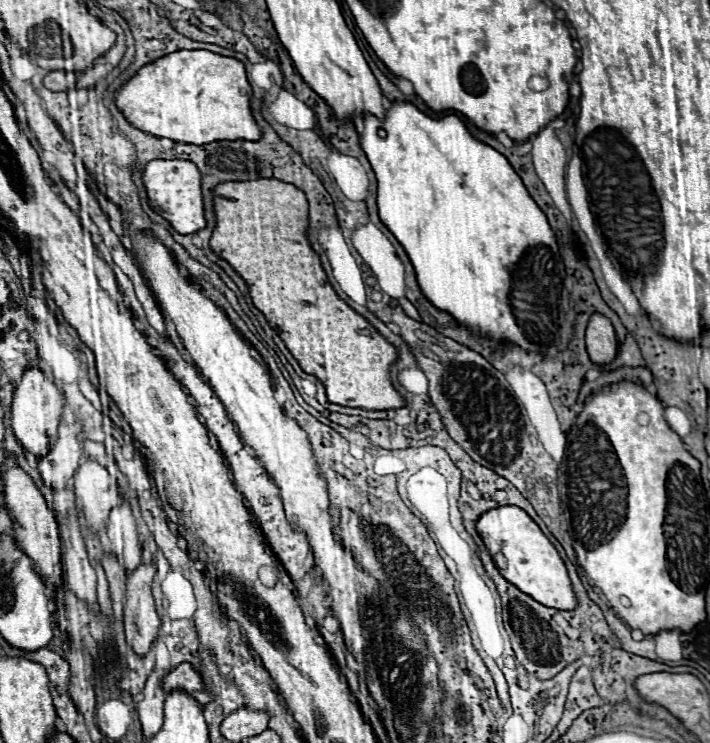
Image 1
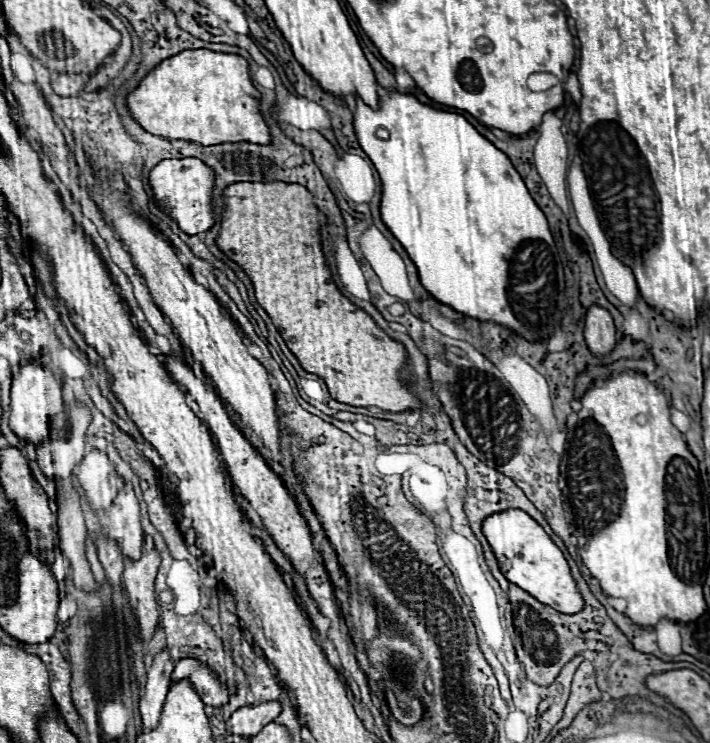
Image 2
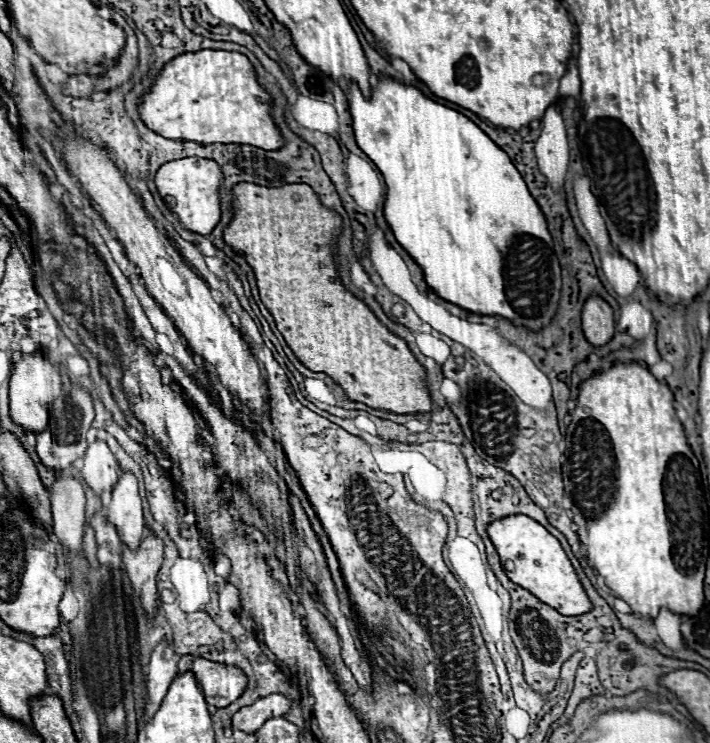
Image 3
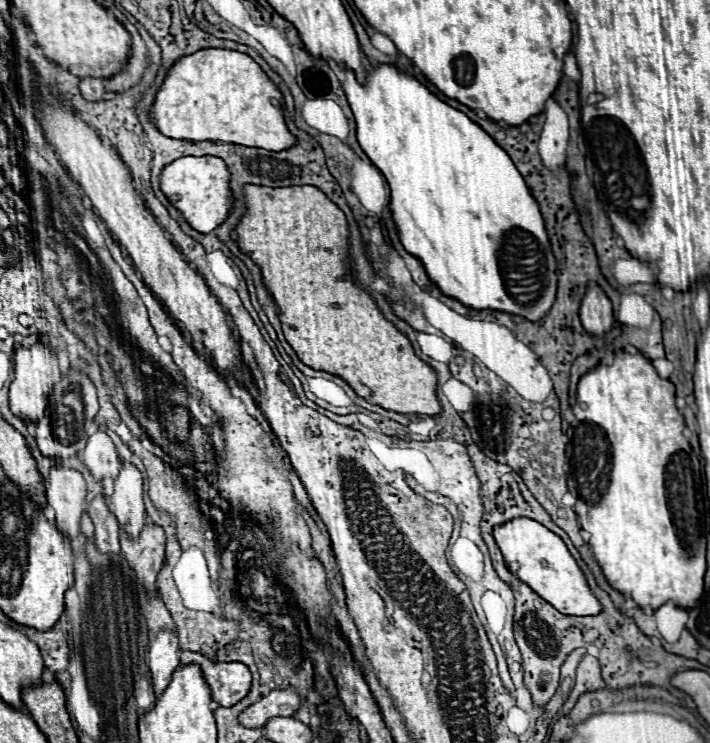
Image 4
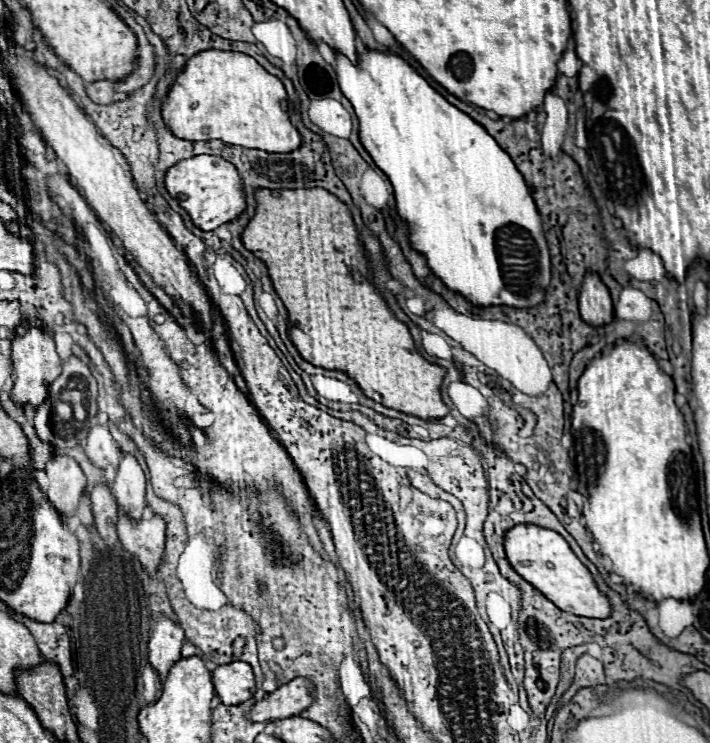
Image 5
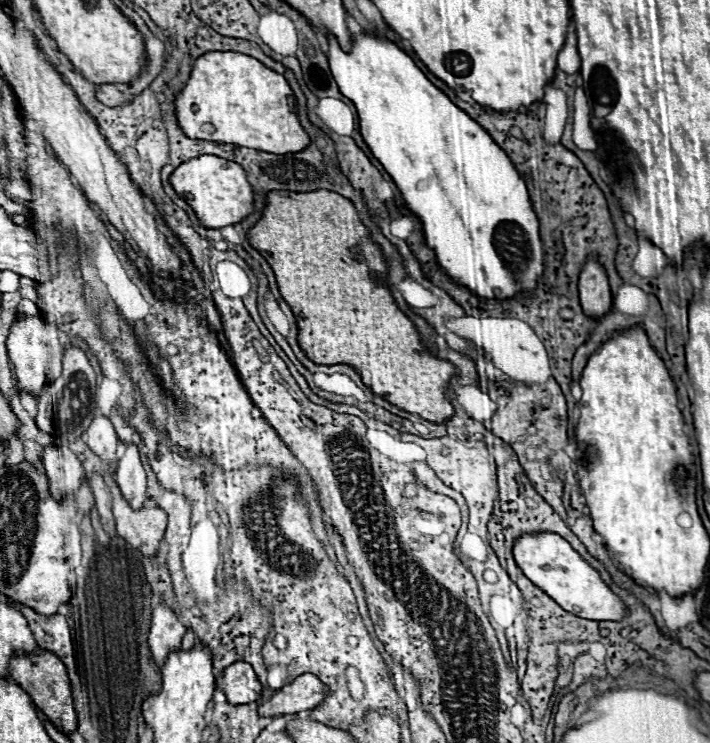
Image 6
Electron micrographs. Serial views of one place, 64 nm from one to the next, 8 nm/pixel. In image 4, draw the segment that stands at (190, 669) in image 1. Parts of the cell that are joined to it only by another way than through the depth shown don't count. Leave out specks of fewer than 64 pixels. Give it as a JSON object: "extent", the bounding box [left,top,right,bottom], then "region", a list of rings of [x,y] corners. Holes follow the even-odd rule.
{"extent":[180,650,252,706],"region":[[[182,650],[180,652],[180,662],[190,664],[196,662],[200,664],[204,678],[212,690],[212,700],[218,702],[220,706],[234,706],[246,694],[250,692],[252,686],[252,674],[246,664],[242,662],[216,662],[212,664],[208,658],[204,658],[198,652],[192,650]]]}

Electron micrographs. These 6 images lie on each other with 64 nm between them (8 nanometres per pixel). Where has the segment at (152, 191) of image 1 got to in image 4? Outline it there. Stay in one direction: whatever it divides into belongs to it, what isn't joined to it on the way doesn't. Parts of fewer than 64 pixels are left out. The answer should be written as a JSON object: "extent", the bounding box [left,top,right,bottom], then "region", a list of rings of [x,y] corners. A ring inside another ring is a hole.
{"extent":[160,156,234,234],"region":[[[184,156],[168,164],[160,174],[160,188],[166,198],[184,214],[190,226],[202,234],[218,228],[234,208],[230,190],[230,170],[222,158],[216,156]]]}

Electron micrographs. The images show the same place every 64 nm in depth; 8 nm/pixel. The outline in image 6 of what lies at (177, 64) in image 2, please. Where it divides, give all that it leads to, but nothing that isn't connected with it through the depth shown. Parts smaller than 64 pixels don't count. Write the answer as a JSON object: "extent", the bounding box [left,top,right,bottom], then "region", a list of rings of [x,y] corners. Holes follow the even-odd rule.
{"extent":[176,52,310,154],"region":[[[208,52],[194,62],[192,76],[182,92],[176,94],[176,116],[178,124],[188,138],[208,140],[208,142],[226,142],[236,146],[246,146],[270,154],[288,154],[302,152],[310,146],[310,136],[302,128],[298,116],[290,108],[292,88],[282,74],[266,68],[256,58],[250,58],[240,52]]]}

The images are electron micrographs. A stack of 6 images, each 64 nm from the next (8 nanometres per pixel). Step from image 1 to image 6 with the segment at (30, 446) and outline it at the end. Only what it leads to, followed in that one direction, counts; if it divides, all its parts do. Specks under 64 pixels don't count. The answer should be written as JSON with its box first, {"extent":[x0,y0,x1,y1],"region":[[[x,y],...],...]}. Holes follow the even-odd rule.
{"extent":[6,314,64,394],"region":[[[22,314],[22,316],[18,316],[16,322],[10,328],[6,346],[8,346],[8,356],[10,356],[10,362],[14,366],[20,390],[40,394],[40,390],[44,388],[46,382],[52,382],[54,378],[58,378],[58,374],[62,370],[64,346],[60,344],[56,324],[48,322],[42,314],[34,314],[34,316]]]}

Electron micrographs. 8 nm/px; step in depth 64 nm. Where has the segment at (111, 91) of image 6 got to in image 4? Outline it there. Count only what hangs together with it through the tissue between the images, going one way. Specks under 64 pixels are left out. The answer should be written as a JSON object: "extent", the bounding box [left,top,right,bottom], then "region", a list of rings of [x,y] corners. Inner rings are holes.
{"extent":[78,78,106,102],"region":[[[82,78],[78,88],[80,88],[82,96],[84,96],[86,100],[90,100],[90,102],[100,102],[100,100],[104,100],[106,90],[104,90],[104,80],[100,80],[100,78]]]}

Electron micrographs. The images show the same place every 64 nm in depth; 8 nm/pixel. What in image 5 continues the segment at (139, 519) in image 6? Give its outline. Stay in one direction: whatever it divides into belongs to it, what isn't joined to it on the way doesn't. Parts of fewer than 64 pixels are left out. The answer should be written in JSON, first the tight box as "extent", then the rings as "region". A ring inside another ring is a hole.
{"extent":[118,510,166,574],"region":[[[118,510],[118,536],[122,546],[140,560],[140,564],[152,574],[158,570],[164,554],[164,530],[166,522],[162,516],[152,518],[130,518],[124,510]]]}

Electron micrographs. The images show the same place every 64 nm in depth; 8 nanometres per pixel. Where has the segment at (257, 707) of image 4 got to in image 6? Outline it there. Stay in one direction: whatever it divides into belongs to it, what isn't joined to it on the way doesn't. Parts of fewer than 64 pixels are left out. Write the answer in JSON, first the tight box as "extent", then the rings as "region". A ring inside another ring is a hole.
{"extent":[258,674,330,716],"region":[[[302,674],[288,686],[282,686],[266,704],[258,708],[262,716],[286,716],[298,714],[302,710],[314,710],[314,706],[322,704],[322,698],[330,688],[316,678],[314,674]]]}

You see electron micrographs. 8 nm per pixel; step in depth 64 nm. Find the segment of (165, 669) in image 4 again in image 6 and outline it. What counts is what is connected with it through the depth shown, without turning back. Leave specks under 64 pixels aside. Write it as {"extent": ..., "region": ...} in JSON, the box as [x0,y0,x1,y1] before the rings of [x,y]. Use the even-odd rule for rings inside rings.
{"extent":[148,602,186,666],"region":[[[164,602],[156,604],[156,608],[152,612],[148,644],[150,644],[152,656],[158,666],[162,666],[168,652],[172,652],[180,646],[184,632],[186,632],[186,626],[178,620],[176,612],[170,606],[166,606]]]}

